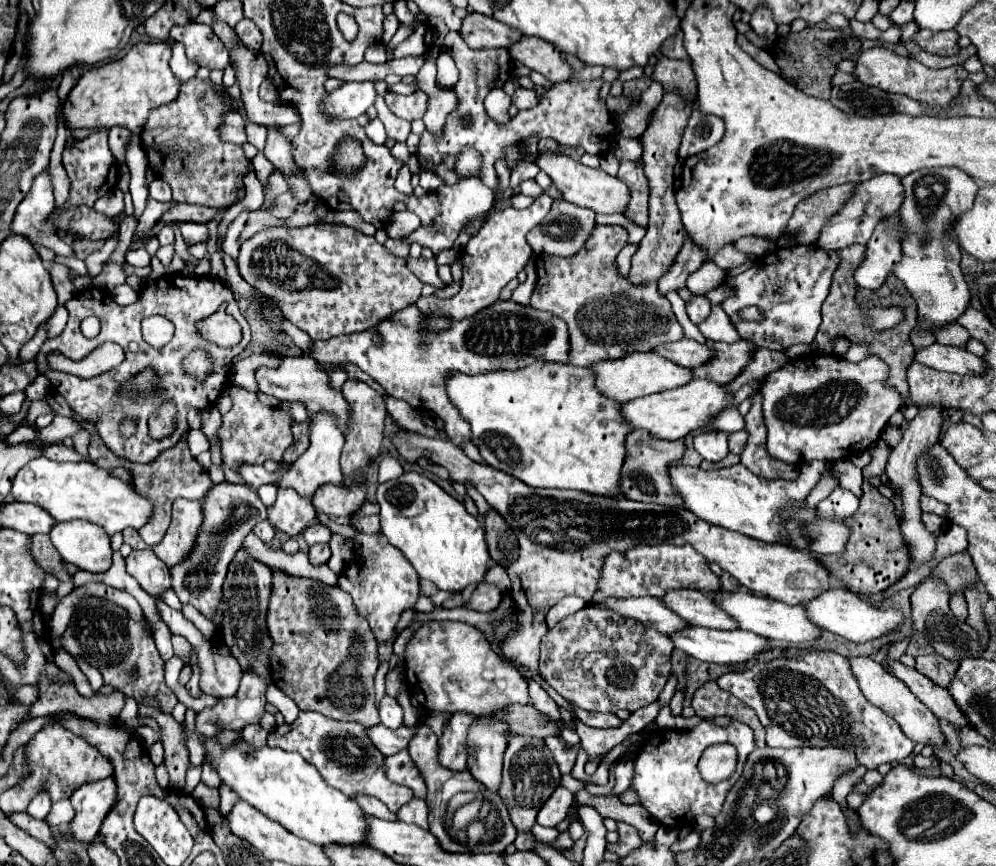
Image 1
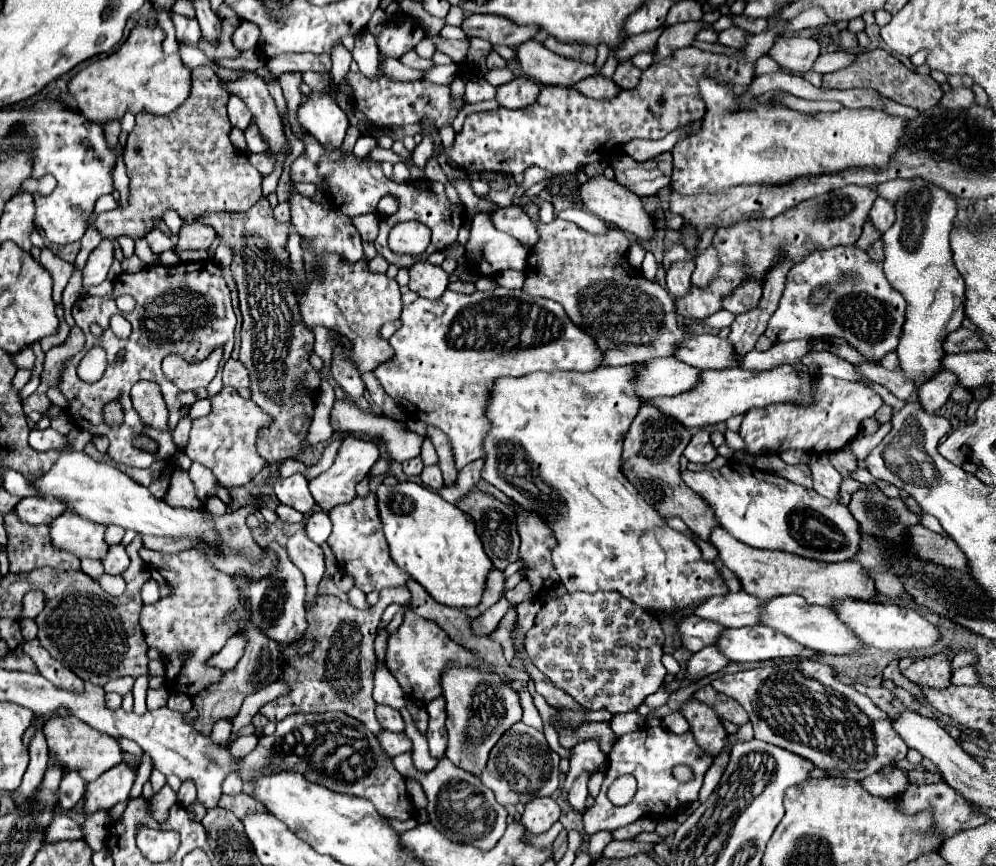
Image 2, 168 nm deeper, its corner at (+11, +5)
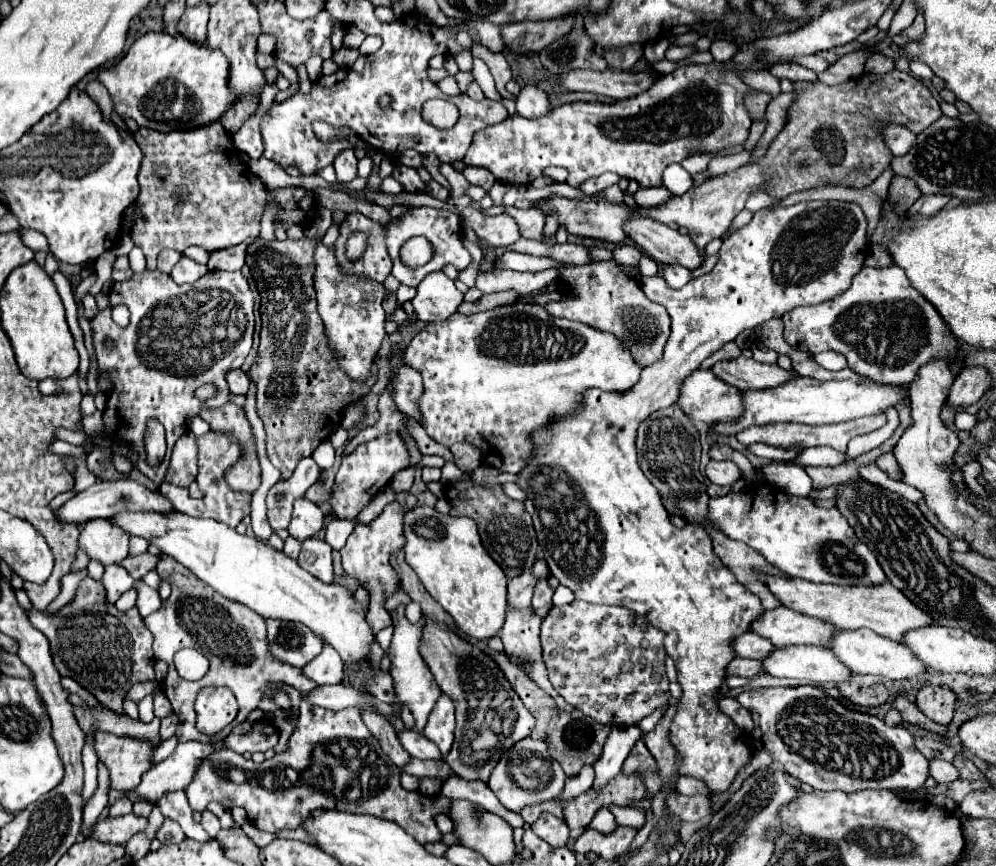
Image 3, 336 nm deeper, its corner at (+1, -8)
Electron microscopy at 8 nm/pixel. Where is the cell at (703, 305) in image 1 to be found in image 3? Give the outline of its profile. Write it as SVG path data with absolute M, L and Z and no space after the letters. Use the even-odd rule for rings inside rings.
M666 264L662 268L662 278L666 280L666 284L670 284L670 288L682 288L690 282L690 276L692 272L680 264Z

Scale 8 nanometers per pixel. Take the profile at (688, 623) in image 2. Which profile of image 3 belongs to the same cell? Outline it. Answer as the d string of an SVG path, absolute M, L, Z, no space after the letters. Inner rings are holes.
M746 632L744 636L738 636L736 642L734 642L734 650L736 650L736 656L742 656L742 658L756 658L756 660L762 660L766 654L770 654L776 646L770 644L770 640L754 634L754 632Z

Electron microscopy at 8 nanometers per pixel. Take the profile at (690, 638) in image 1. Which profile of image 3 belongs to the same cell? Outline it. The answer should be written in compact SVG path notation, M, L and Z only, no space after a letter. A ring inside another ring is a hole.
M786 646L774 650L764 662L764 672L778 678L796 678L816 686L838 684L852 672L834 658L834 652L820 646Z

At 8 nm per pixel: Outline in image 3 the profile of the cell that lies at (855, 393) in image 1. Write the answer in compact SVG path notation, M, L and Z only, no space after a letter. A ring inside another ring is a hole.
M878 414L878 416L866 416L860 420L850 420L850 422L840 422L840 424L830 424L830 426L780 426L780 424L766 424L766 426L750 426L742 432L736 434L736 440L744 446L750 446L754 442L764 442L770 446L782 446L782 448L790 448L790 446L830 446L838 452L846 452L846 446L850 442L850 438L860 436L860 434L868 434L874 432L878 428L882 428L886 424L886 414Z

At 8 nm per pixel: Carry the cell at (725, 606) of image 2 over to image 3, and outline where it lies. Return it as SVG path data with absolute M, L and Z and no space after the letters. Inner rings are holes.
M776 608L766 610L762 618L758 618L752 628L752 632L768 638L776 646L792 646L792 644L808 644L808 646L830 646L830 636L834 630L838 630L834 624L828 624L824 620L802 616L800 612L794 612L790 608Z

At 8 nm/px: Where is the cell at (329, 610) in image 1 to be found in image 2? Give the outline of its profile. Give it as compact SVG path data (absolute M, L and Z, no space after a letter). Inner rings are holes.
M408 587L384 589L380 591L380 601L370 611L360 611L350 603L334 597L334 595L318 595L310 607L306 607L308 627L300 641L278 643L280 659L278 665L282 669L278 681L286 683L290 691L286 695L276 697L266 703L260 713L270 721L278 723L280 719L292 713L326 713L326 711L342 711L366 725L372 733L378 733L382 727L376 721L372 699L376 657L374 657L374 639L376 627L380 623L382 611L390 603L408 603ZM304 643L316 643L308 655L300 655L300 647Z

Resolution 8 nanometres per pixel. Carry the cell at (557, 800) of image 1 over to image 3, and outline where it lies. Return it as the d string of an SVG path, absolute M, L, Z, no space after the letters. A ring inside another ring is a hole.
M544 812L534 824L532 824L532 832L546 840L550 846L558 848L558 846L566 846L568 842L568 826L562 818L550 814L550 812Z

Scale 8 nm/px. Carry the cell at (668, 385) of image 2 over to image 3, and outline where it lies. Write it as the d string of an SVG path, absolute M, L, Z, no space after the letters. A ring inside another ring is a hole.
M698 370L690 374L682 384L678 404L684 414L706 422L708 426L738 420L744 412L742 390L714 376L712 370Z

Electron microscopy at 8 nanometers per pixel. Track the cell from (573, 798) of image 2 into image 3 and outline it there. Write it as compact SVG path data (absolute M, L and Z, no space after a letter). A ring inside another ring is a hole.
M634 724L630 728L612 728L610 736L604 744L602 758L596 762L596 780L594 788L604 786L614 774L622 770L622 764L626 756L630 754L630 748L634 748L636 740L642 738L642 730Z

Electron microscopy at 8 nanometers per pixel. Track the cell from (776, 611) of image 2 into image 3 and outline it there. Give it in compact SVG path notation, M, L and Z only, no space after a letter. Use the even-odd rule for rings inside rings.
M838 630L832 636L832 652L854 672L854 674L876 674L884 676L890 680L912 680L920 678L922 674L928 672L926 664L910 652L910 648L904 648L902 642L890 640L886 636L878 636L876 632L870 630Z

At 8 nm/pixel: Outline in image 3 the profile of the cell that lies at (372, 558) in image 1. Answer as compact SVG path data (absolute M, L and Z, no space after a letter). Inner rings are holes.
M388 504L384 508L384 512L376 520L372 520L370 524L356 524L346 546L340 550L344 572L348 576L356 578L360 584L366 584L366 588L370 588L370 592L372 592L372 604L370 604L370 612L368 612L370 620L368 622L374 628L374 632L380 632L382 628L392 624L390 614L384 610L382 604L398 588L398 574L390 566L390 556L394 552L402 550L404 542L406 542L404 532L402 532L402 528L404 528L402 514L404 514L404 508L400 504Z

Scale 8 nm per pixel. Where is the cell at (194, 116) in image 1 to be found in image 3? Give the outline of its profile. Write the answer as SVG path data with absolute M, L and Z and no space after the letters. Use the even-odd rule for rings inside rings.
M218 122L198 130L168 134L150 128L138 128L134 132L134 138L144 154L144 160L138 170L140 196L134 208L136 220L132 228L132 240L144 250L147 270L156 268L158 252L163 248L176 248L178 252L184 252L184 248L188 246L200 246L208 252L214 252L220 248L236 246L248 238L258 238L266 186L256 174L250 172L246 162L234 150L232 136Z

